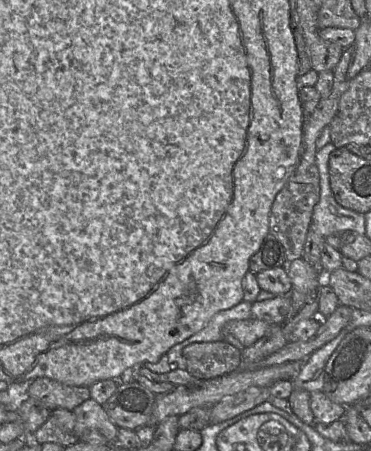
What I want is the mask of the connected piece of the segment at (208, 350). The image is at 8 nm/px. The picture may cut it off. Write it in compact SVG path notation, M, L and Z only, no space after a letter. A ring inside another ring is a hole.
M225 340L191 343L183 349L187 371L198 379L231 373L241 365L242 349Z

